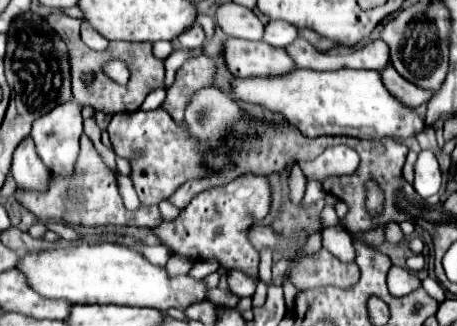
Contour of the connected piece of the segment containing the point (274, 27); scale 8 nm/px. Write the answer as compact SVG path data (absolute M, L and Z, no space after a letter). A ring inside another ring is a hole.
M269 21L265 25L265 35L263 35L263 41L267 41L269 45L273 47L289 47L295 39L299 37L299 31L295 25L291 23L285 23L285 21Z

